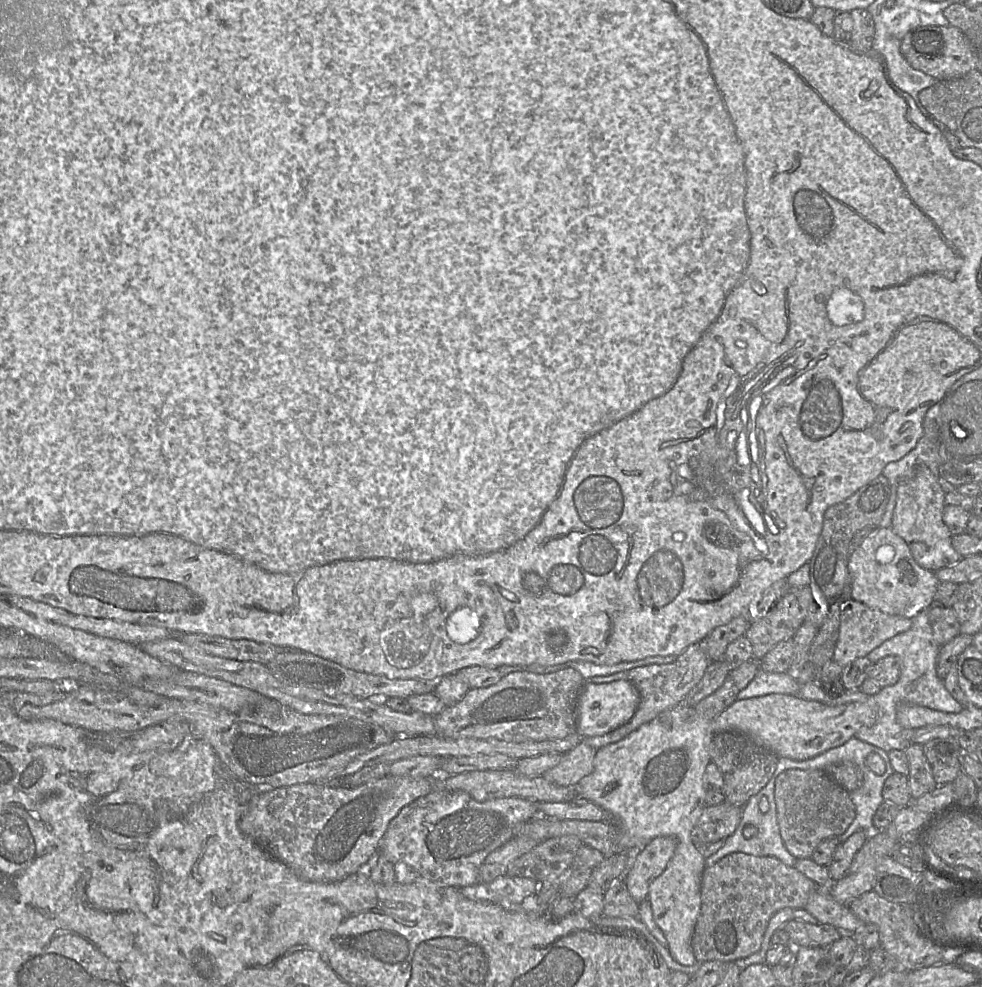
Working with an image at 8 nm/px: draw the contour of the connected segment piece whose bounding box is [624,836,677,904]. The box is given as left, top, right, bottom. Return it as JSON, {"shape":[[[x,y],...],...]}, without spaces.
{"shape":[[[659,836],[632,854],[624,880],[630,895],[638,904],[647,899],[650,884],[663,873],[676,847],[674,837]]]}

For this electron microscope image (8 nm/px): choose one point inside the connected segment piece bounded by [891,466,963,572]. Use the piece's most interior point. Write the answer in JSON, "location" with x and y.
{"location":[918,515]}

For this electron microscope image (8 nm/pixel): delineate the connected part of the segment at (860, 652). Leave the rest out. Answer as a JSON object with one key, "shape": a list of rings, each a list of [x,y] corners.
{"shape":[[[849,600],[840,606],[839,636],[833,660],[842,667],[858,658],[867,657],[870,652],[885,641],[907,631],[912,624],[909,618],[889,615],[869,608],[861,602]]]}

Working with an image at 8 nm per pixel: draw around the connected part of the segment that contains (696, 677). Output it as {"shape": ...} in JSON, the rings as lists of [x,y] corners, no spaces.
{"shape":[[[698,642],[690,645],[671,663],[651,664],[628,670],[628,680],[635,686],[640,695],[640,701],[634,715],[627,723],[609,733],[583,738],[584,743],[595,749],[600,749],[618,742],[643,724],[653,720],[660,713],[679,705],[688,692],[700,682],[709,664],[710,659],[703,648],[703,643]]]}

